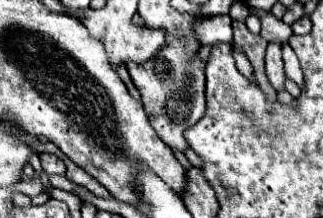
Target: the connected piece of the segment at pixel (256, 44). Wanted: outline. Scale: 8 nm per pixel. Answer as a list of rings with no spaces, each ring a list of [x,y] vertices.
[[[233,22],[233,44],[243,48],[245,56],[249,58],[249,62],[253,64],[253,70],[255,70],[255,78],[257,78],[257,84],[261,86],[261,90],[265,93],[267,99],[270,102],[277,100],[277,92],[274,88],[269,86],[269,80],[265,78],[265,48],[267,48],[267,42],[261,38],[261,36],[255,36],[247,30],[245,22]]]

